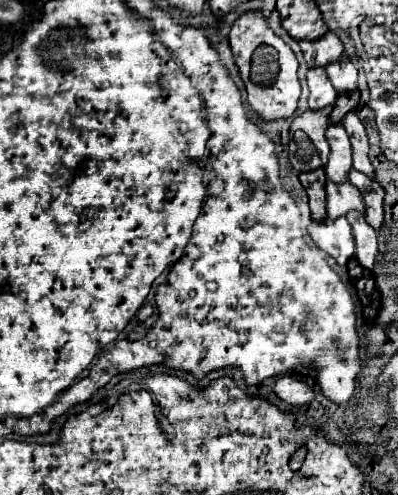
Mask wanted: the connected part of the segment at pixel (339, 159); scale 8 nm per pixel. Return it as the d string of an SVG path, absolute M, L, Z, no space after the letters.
M330 124L326 138L330 144L330 158L328 158L328 164L324 168L326 176L328 176L328 180L332 180L336 184L348 182L348 174L352 170L350 138L340 124Z

